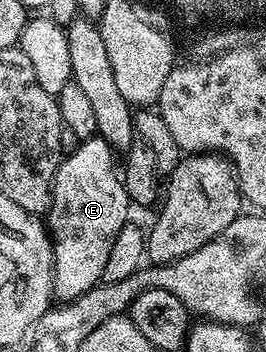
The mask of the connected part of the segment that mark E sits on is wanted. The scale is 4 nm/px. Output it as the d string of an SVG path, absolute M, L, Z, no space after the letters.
M102 137L86 138L61 161L52 181L52 203L46 215L52 242L52 292L60 302L72 302L100 285L114 236L130 220L117 151Z

